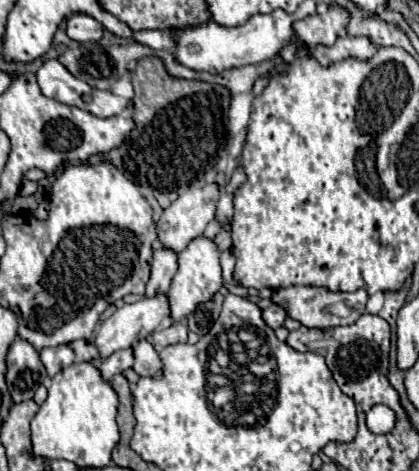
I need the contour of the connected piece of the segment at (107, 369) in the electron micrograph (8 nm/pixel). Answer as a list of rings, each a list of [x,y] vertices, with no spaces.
[[[124,349],[124,351],[114,353],[112,357],[108,357],[108,361],[104,361],[104,363],[98,367],[98,371],[100,371],[100,375],[102,375],[104,381],[110,381],[114,375],[124,373],[126,369],[130,369],[130,367],[132,367],[132,361],[134,361],[132,349]]]

